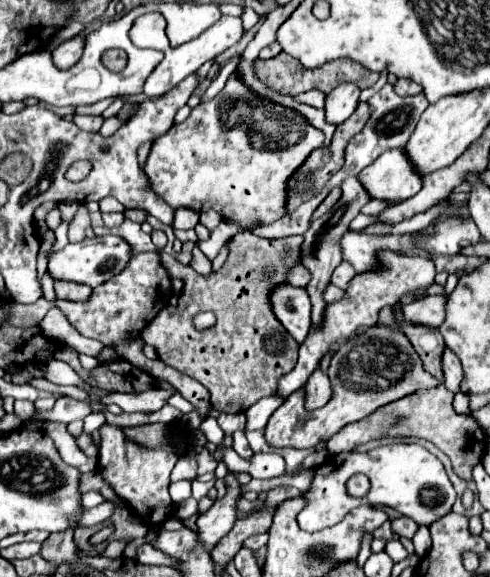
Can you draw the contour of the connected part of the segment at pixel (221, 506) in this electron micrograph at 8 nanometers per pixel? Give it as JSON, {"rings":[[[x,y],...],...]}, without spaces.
{"rings":[[[228,475],[226,487],[228,487],[226,495],[222,499],[216,499],[216,503],[196,519],[198,541],[208,551],[216,547],[216,543],[232,529],[236,521],[236,499],[240,497],[240,491],[238,491],[240,483],[232,475]]]}

